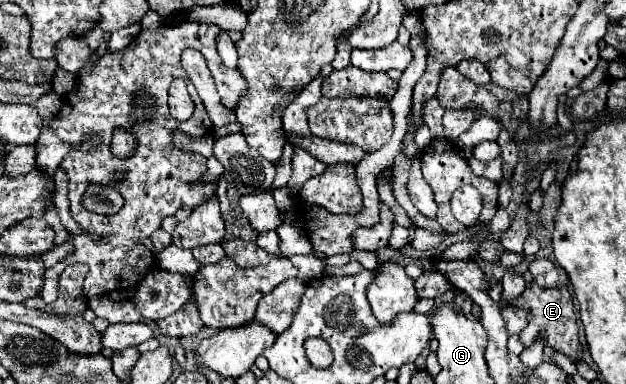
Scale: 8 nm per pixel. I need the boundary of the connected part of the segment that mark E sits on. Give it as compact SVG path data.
M535 282L527 284L521 298L515 298L507 306L523 308L529 312L529 324L519 332L519 340L525 348L529 348L539 336L545 334L545 346L553 348L555 352L563 352L565 356L577 356L581 352L579 336L577 336L577 316L573 312L573 300L567 288L543 288Z

